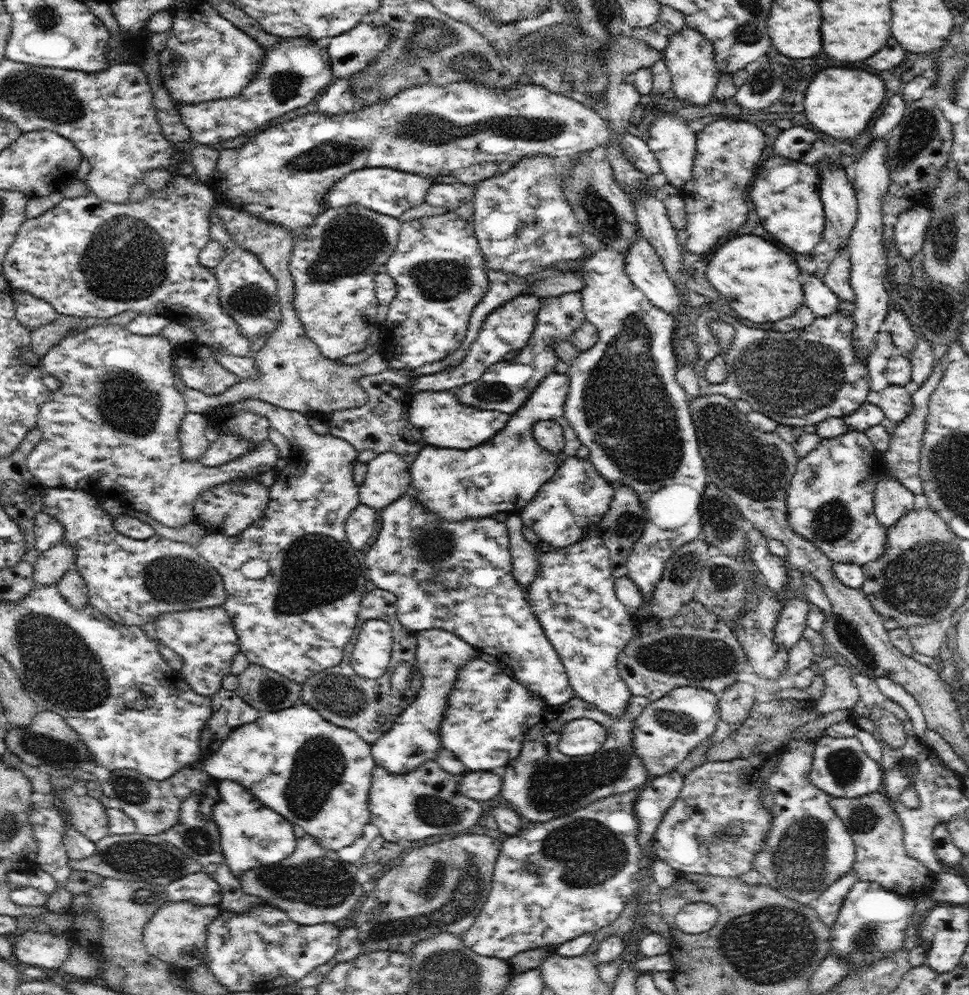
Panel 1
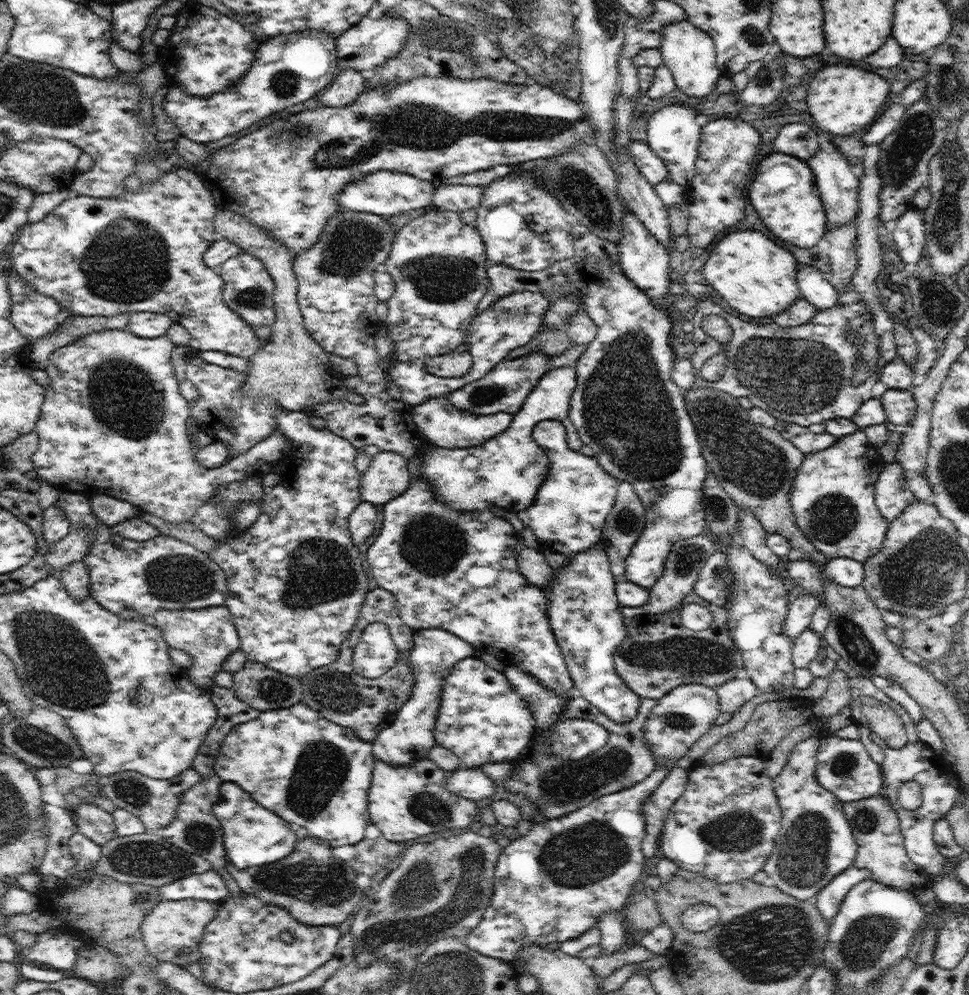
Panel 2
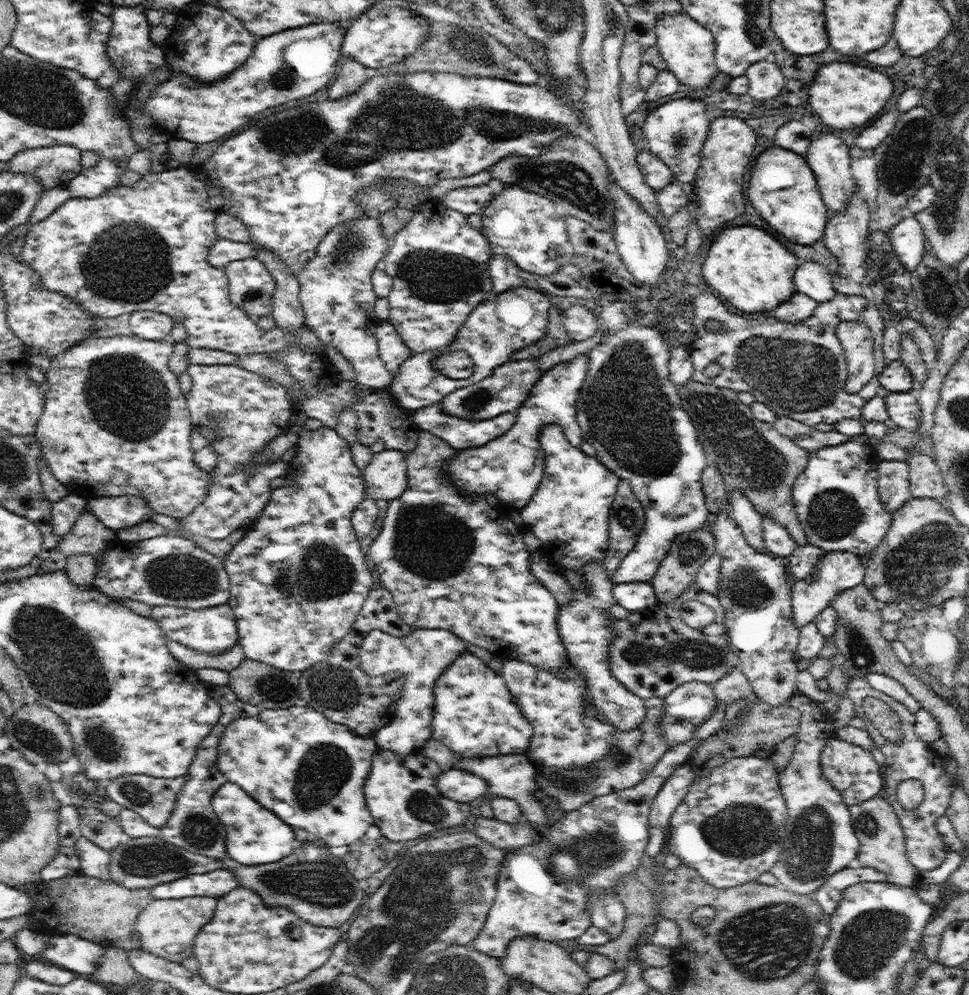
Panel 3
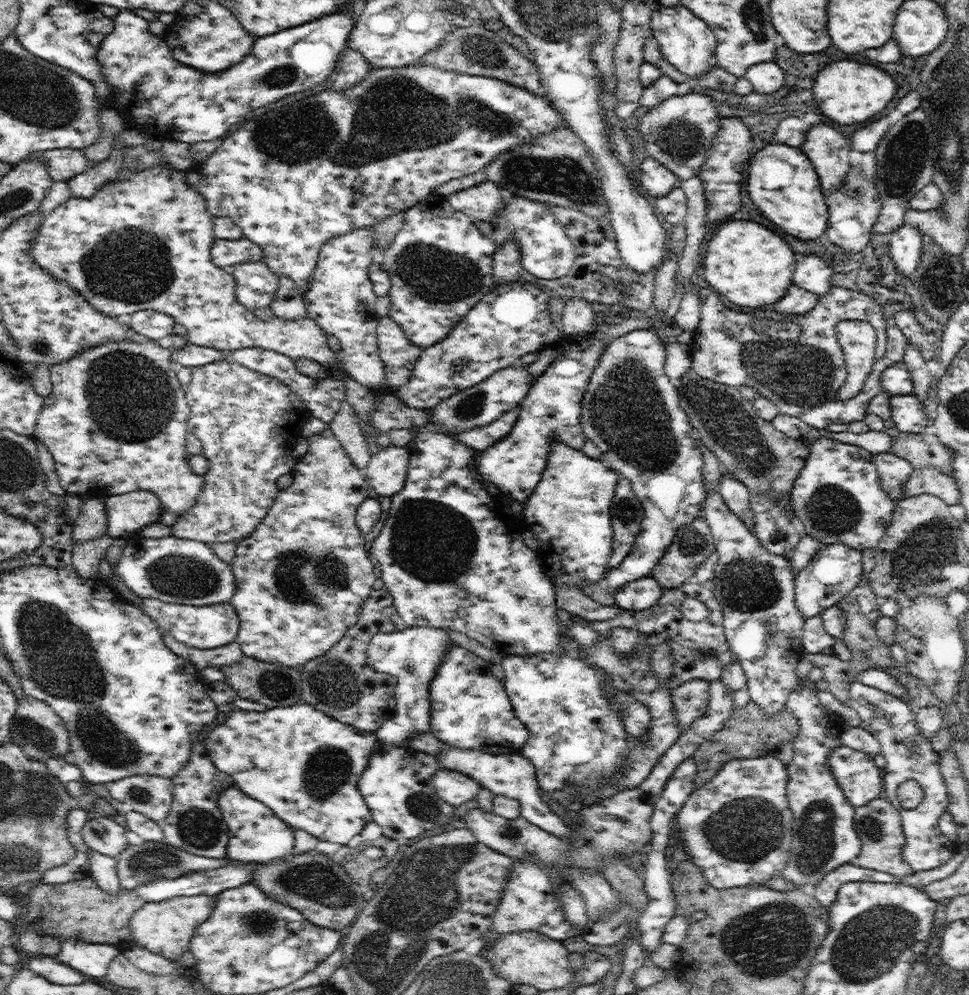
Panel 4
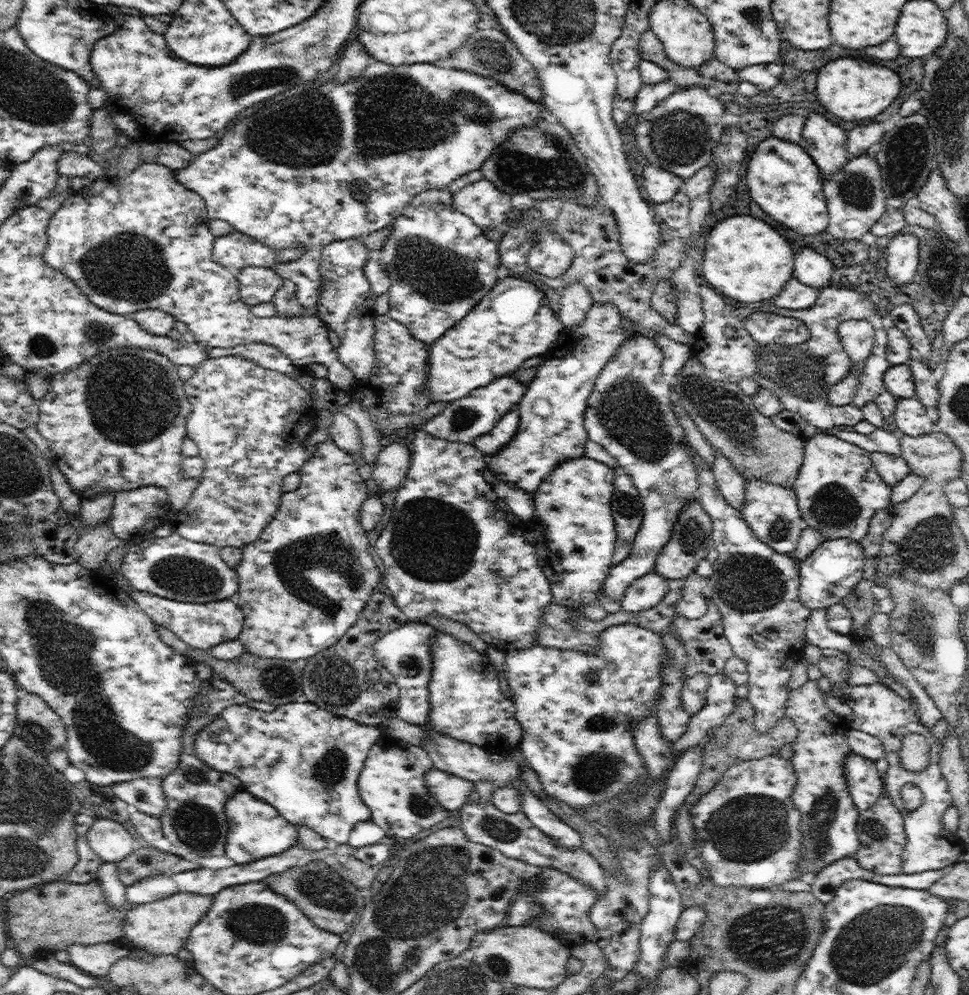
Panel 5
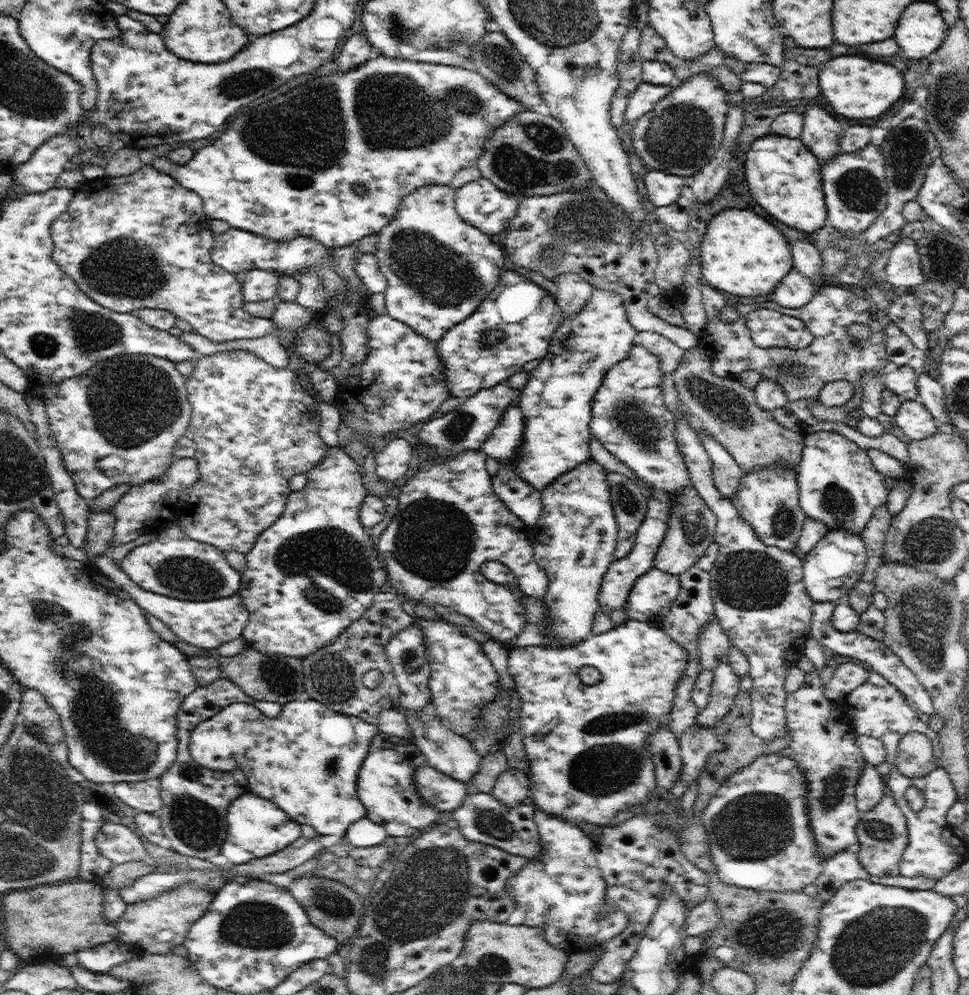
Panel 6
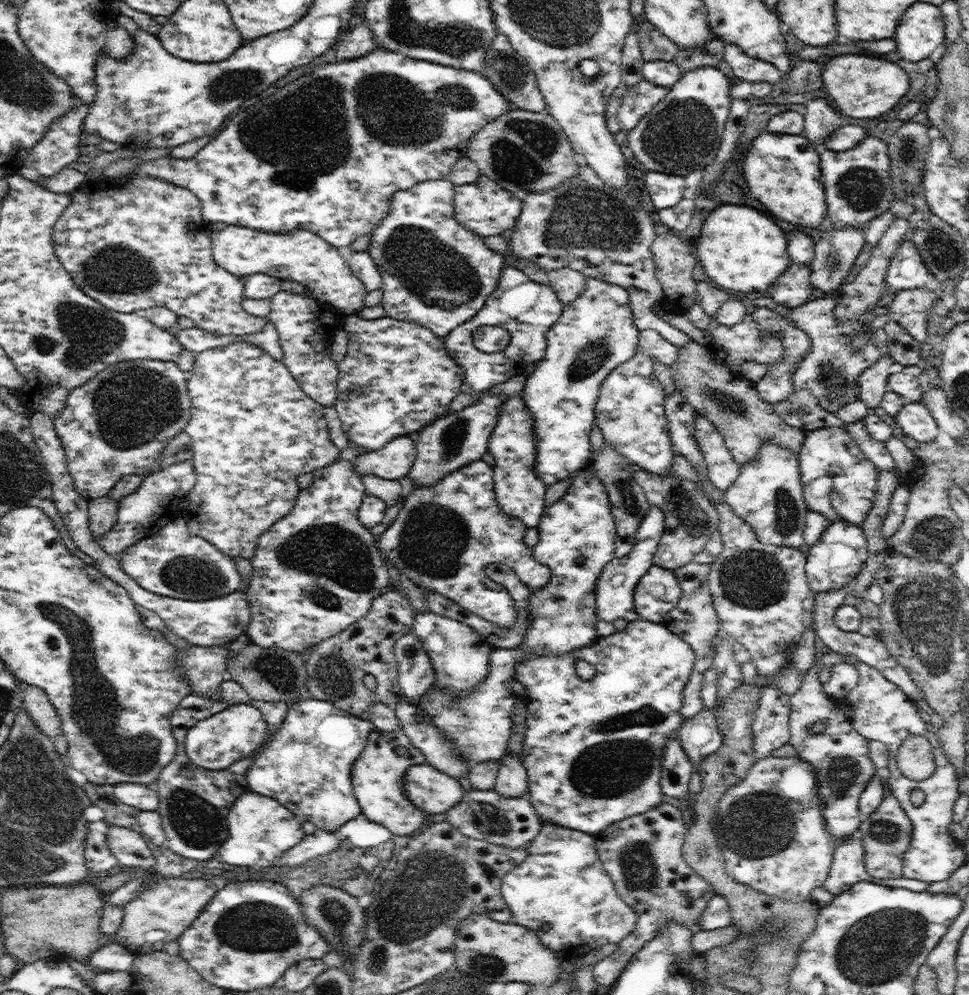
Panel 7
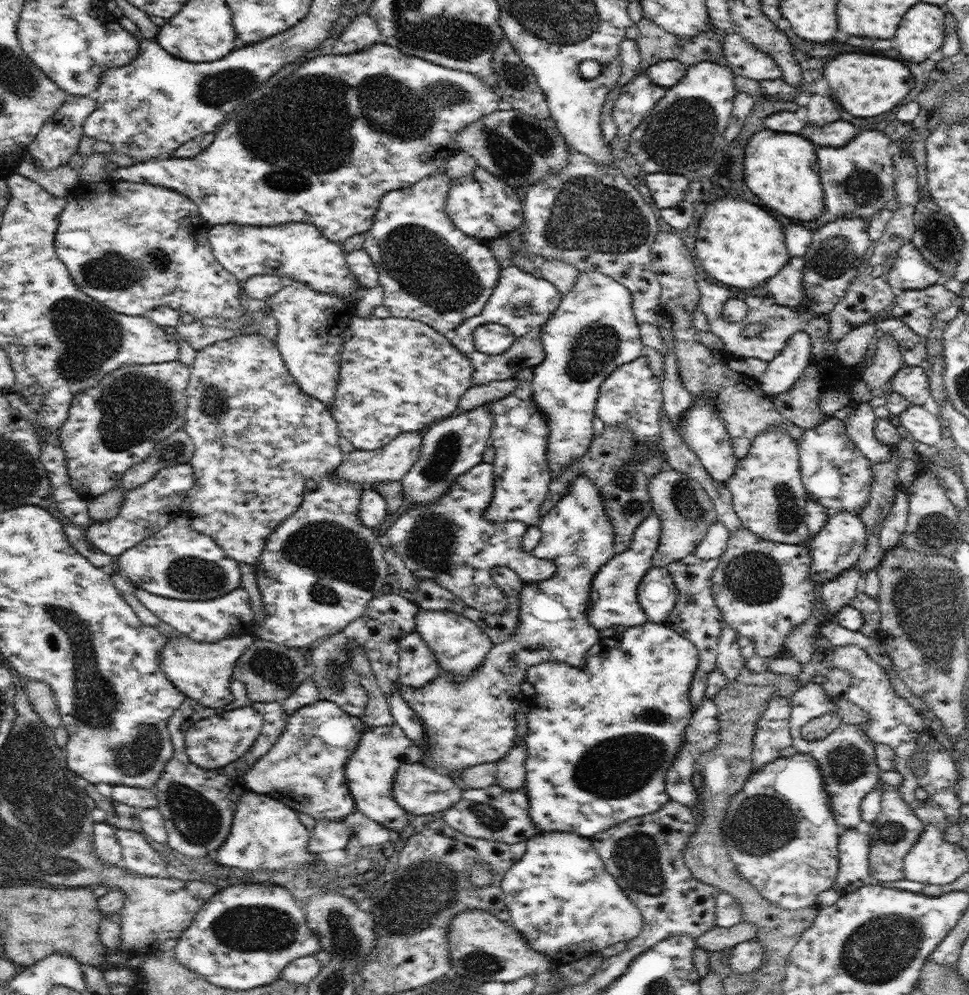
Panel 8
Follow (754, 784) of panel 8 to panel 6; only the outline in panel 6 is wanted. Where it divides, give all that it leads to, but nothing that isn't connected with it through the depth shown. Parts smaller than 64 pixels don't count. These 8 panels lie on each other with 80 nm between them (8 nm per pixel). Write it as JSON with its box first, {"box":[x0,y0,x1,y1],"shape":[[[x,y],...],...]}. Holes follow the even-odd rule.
{"box":[702,753,822,892],"shape":[[[780,753],[758,756],[750,765],[743,767],[740,771],[734,773],[730,779],[724,781],[719,791],[710,799],[704,815],[702,815],[702,824],[707,832],[707,840],[711,844],[711,857],[716,865],[718,880],[728,886],[753,889],[764,892],[795,892],[802,891],[805,886],[813,884],[820,877],[822,872],[822,860],[817,855],[817,840],[810,826],[808,826],[808,812],[806,812],[806,801],[808,794],[808,784],[804,774],[797,768],[796,762],[788,756]]]}

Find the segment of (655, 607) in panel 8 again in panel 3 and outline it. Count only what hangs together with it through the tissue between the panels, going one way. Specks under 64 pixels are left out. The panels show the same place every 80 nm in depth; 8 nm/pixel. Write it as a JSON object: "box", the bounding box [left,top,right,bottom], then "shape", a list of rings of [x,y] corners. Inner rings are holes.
{"box":[612,582,657,611],"shape":[[[619,582],[612,589],[616,603],[628,610],[640,611],[657,604],[657,596],[651,582]]]}

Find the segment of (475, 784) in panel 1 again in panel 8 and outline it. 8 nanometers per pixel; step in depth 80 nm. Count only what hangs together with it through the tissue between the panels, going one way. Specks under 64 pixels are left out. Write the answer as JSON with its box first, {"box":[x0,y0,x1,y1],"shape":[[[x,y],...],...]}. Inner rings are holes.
{"box":[392,764,462,816],"shape":[[[404,764],[398,768],[398,774],[394,776],[392,796],[396,803],[411,815],[422,816],[444,812],[462,799],[462,790],[454,784],[453,779],[453,775],[434,770],[427,764]]]}

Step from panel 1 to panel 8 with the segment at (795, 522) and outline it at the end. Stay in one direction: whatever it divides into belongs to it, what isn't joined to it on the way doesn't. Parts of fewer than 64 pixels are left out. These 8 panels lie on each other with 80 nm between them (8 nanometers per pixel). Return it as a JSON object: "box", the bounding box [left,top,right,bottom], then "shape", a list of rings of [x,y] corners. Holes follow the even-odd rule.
{"box":[798,417,873,516],"shape":[[[828,417],[814,428],[806,429],[798,446],[800,472],[808,499],[826,506],[829,516],[838,511],[860,514],[870,496],[873,469],[869,458],[847,435],[845,421]]]}

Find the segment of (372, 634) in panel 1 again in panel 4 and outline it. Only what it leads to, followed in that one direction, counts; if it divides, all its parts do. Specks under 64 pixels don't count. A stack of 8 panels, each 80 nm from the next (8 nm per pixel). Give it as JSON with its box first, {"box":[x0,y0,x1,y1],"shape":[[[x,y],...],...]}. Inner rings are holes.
{"box":[367,626,454,746],"shape":[[[408,626],[404,630],[371,636],[368,643],[367,664],[378,672],[397,678],[396,706],[393,718],[380,725],[375,732],[379,743],[390,746],[411,746],[411,738],[431,727],[430,683],[445,652],[454,644],[444,629],[429,626]]]}

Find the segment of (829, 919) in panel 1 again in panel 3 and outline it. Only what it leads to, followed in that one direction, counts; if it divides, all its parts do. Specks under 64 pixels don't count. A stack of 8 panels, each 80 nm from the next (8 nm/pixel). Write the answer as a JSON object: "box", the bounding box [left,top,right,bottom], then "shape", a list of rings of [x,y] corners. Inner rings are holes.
{"box":[813,867,886,914],"shape":[[[860,867],[839,870],[826,880],[818,890],[813,894],[818,904],[826,914],[834,914],[844,890],[848,890],[850,886],[858,884],[858,882],[885,882],[886,876],[872,867]]]}

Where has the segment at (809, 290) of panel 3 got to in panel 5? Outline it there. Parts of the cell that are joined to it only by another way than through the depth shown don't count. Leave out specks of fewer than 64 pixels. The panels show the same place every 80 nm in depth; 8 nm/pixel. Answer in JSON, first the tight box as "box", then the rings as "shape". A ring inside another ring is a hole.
{"box":[793,247,836,291],"shape":[[[800,247],[795,252],[793,277],[820,291],[831,280],[836,268],[827,257],[812,248]]]}

